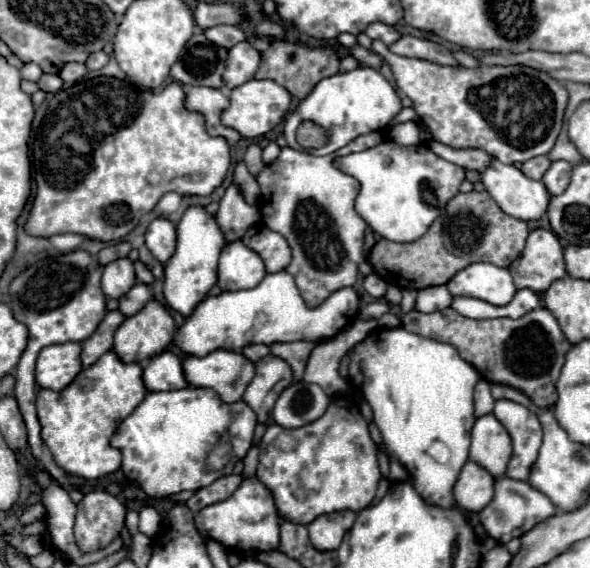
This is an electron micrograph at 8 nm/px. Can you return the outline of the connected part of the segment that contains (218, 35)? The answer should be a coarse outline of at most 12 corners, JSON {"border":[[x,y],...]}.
{"border":[[240,26],[206,28],[204,36],[222,48],[246,38]]}

